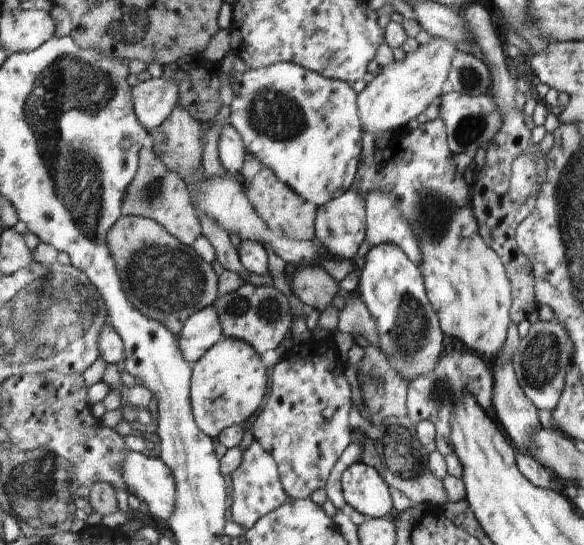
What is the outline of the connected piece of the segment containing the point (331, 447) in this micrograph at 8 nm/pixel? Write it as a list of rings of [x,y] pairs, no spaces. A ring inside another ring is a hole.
[[[332,333],[325,337],[311,337],[307,342],[287,352],[271,373],[271,393],[253,421],[255,440],[267,451],[279,469],[281,484],[288,498],[306,499],[313,491],[326,487],[331,469],[351,443],[353,429],[349,425],[349,413],[353,401],[351,387],[345,379],[346,364],[340,359]]]

